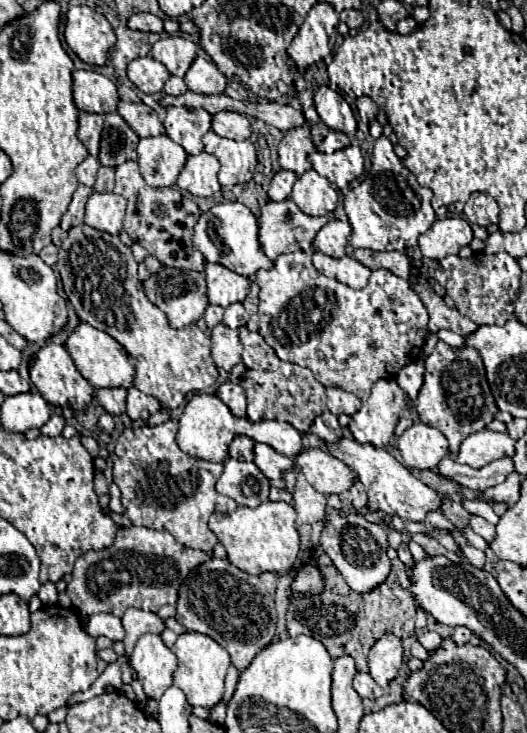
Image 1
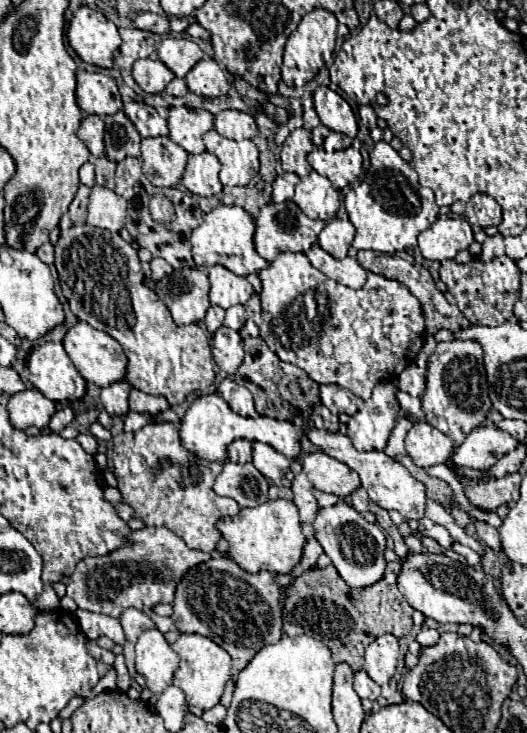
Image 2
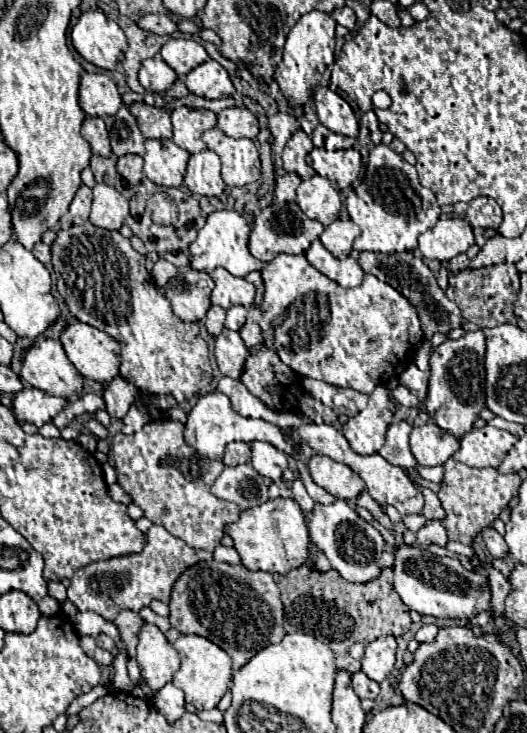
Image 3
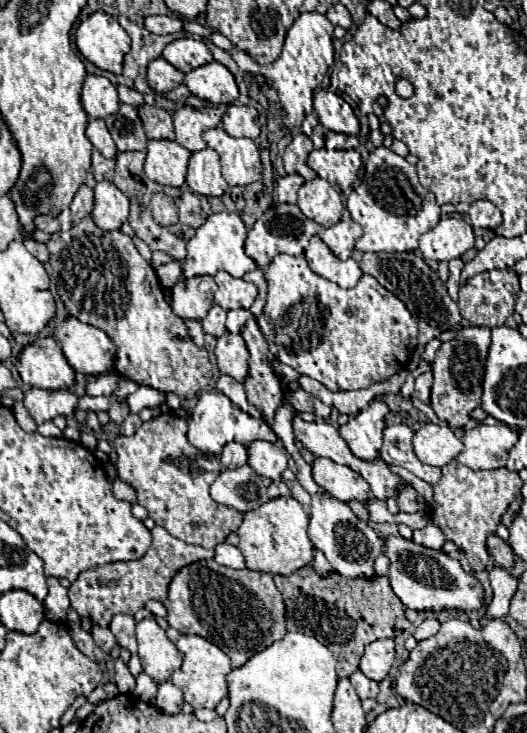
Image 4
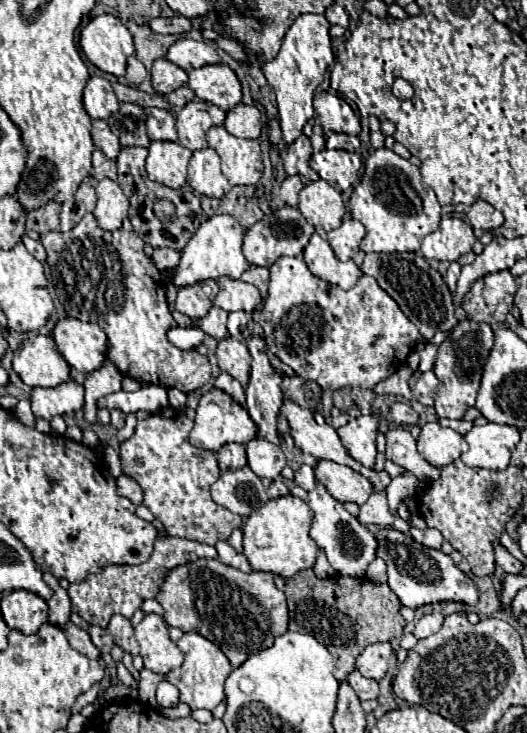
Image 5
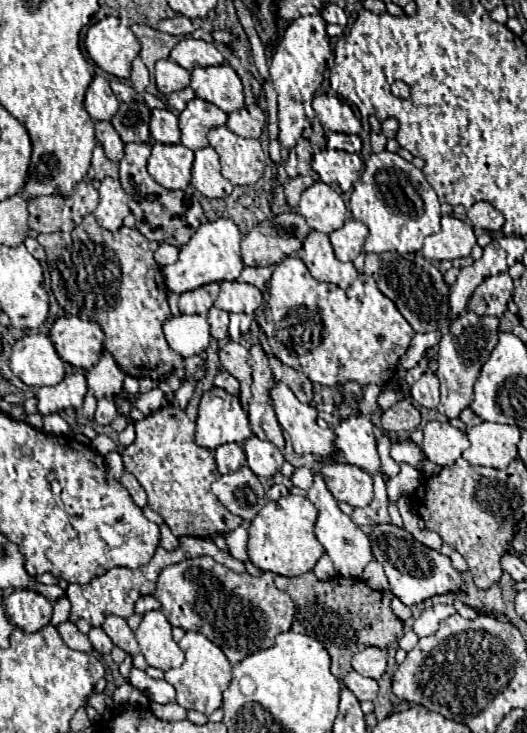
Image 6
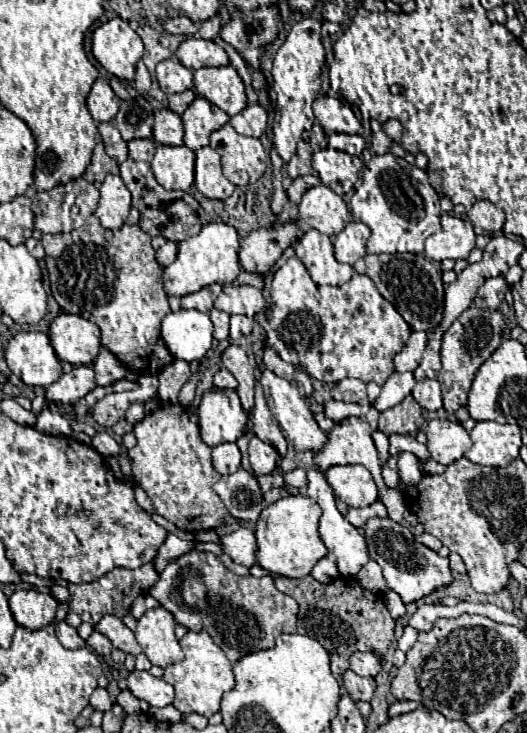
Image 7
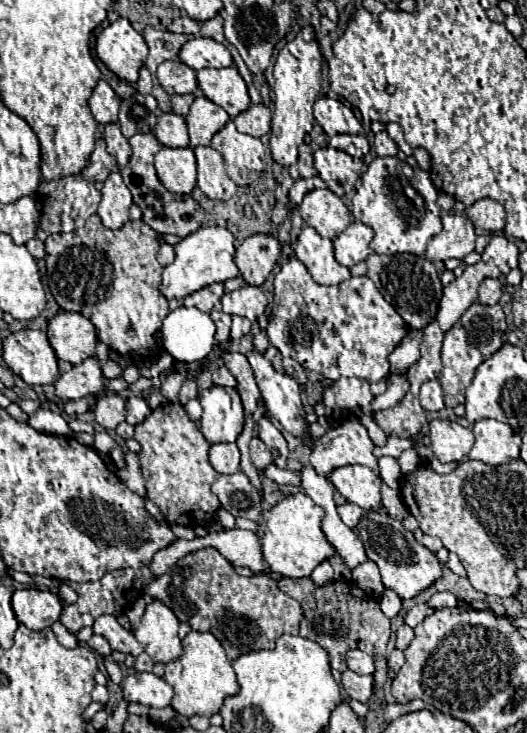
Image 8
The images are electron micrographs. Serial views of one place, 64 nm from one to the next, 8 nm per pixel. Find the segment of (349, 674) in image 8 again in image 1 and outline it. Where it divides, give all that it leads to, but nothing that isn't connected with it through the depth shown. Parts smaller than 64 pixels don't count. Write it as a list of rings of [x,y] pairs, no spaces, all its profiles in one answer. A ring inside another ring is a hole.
[[[358,672],[354,676],[354,690],[362,698],[370,698],[370,700],[376,700],[376,698],[382,696],[382,688],[372,680],[370,674],[364,674],[364,672]]]

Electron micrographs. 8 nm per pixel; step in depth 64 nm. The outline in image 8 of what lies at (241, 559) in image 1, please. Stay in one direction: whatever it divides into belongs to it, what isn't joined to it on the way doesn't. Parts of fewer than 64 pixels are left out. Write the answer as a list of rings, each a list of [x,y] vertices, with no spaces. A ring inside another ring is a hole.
[[[304,492],[286,496],[276,506],[262,514],[264,522],[264,530],[260,536],[262,558],[274,574],[282,574],[286,578],[304,578],[310,576],[320,562],[328,560],[334,554],[334,548],[328,544],[320,528],[322,518],[324,510],[318,504],[314,504]]]

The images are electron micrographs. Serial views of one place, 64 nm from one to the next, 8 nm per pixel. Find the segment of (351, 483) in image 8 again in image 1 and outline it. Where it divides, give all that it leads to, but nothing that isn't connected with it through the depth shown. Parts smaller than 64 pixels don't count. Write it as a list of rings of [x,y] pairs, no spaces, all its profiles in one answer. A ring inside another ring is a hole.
[[[306,448],[294,456],[296,466],[306,480],[322,494],[340,494],[354,484],[354,472],[330,452],[320,448]]]

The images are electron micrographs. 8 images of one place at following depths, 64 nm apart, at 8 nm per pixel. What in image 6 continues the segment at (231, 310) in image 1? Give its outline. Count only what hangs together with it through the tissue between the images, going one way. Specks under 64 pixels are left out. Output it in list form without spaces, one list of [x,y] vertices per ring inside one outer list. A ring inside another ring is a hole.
[[[231,313],[229,315],[229,327],[228,333],[231,340],[237,341],[242,334],[246,334],[250,330],[251,323],[253,321],[252,315],[245,313]]]

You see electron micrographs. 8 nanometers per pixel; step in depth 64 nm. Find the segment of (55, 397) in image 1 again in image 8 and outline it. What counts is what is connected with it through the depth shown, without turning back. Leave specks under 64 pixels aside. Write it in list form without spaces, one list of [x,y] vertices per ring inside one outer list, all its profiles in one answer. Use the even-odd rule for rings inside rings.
[[[20,330],[4,338],[4,362],[28,386],[46,386],[58,378],[58,358],[42,330]]]

